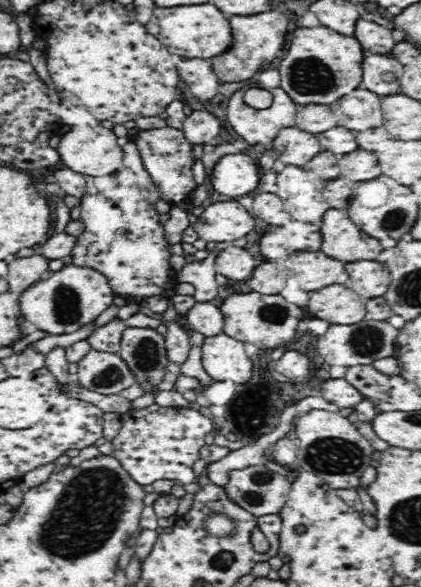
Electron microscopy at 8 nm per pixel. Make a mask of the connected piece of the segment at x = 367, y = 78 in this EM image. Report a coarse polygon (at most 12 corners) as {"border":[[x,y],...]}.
{"border":[[365,53],[358,87],[381,97],[397,93],[399,65],[391,57]]}

